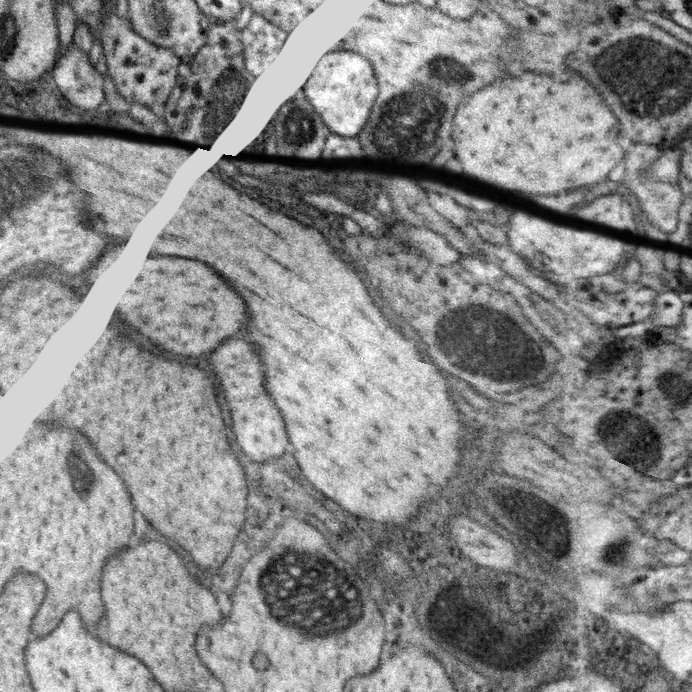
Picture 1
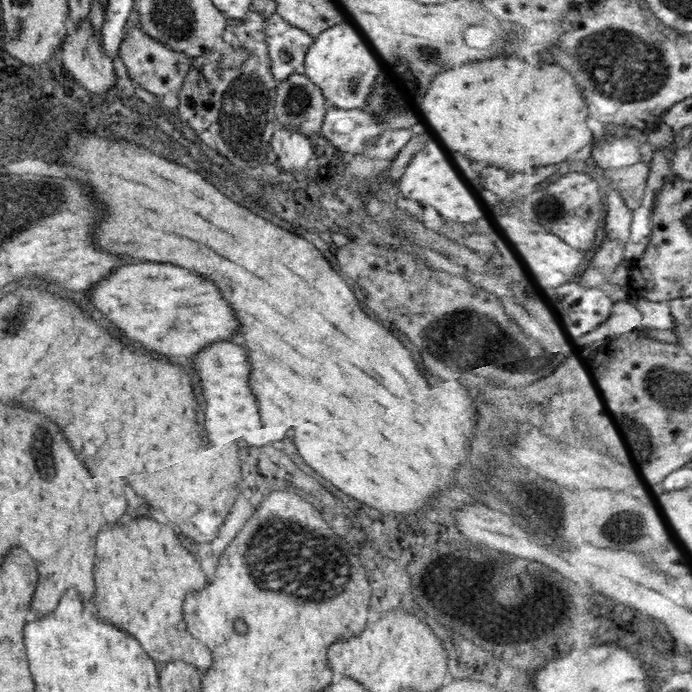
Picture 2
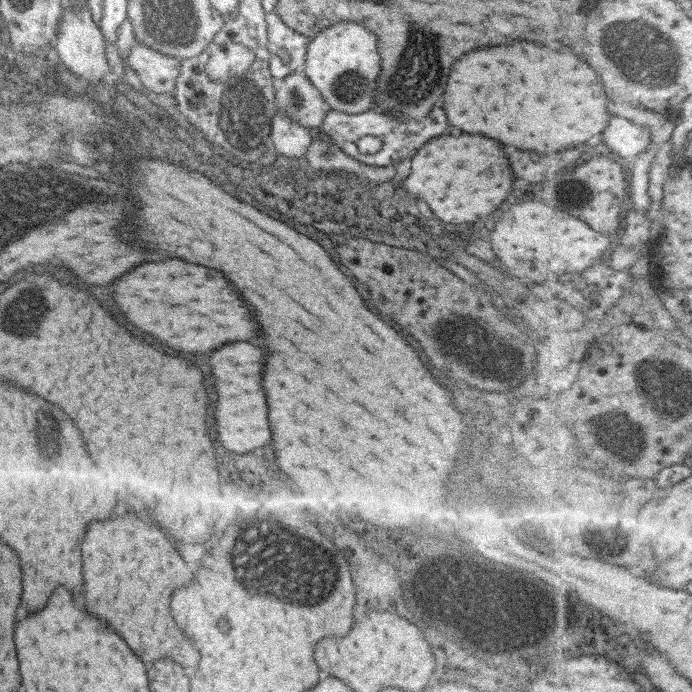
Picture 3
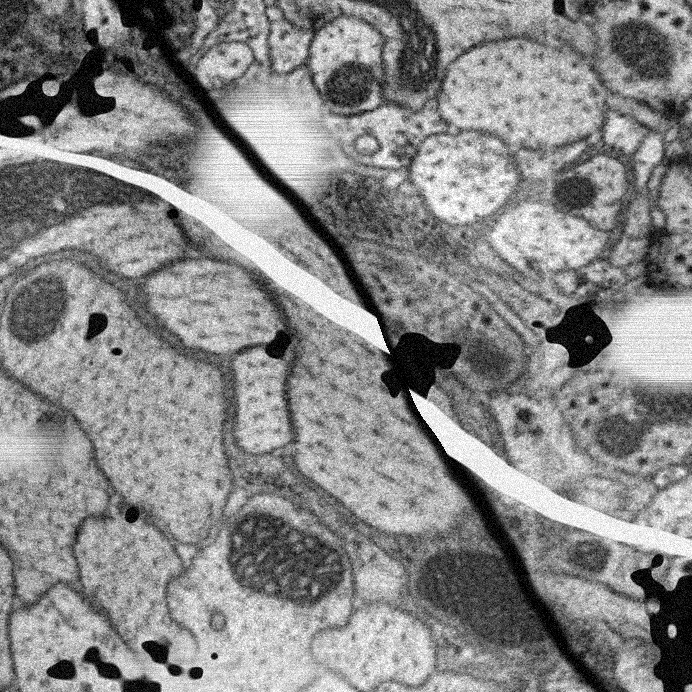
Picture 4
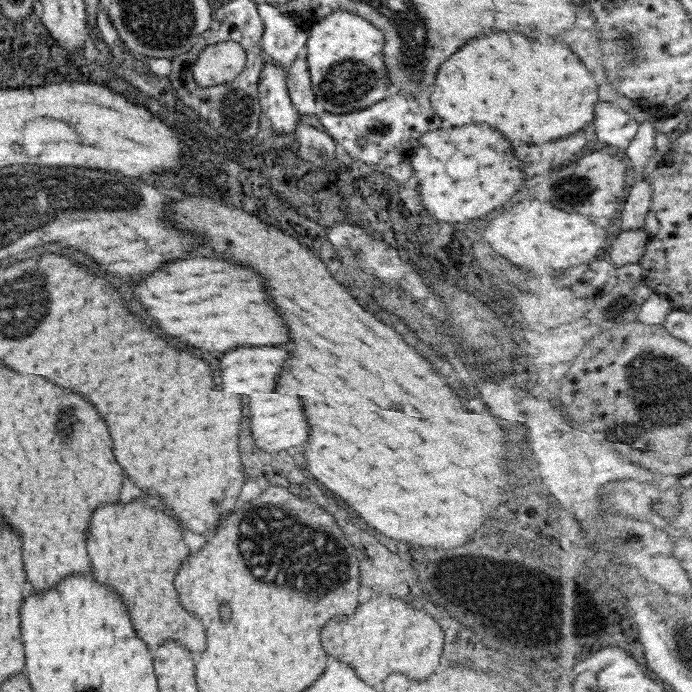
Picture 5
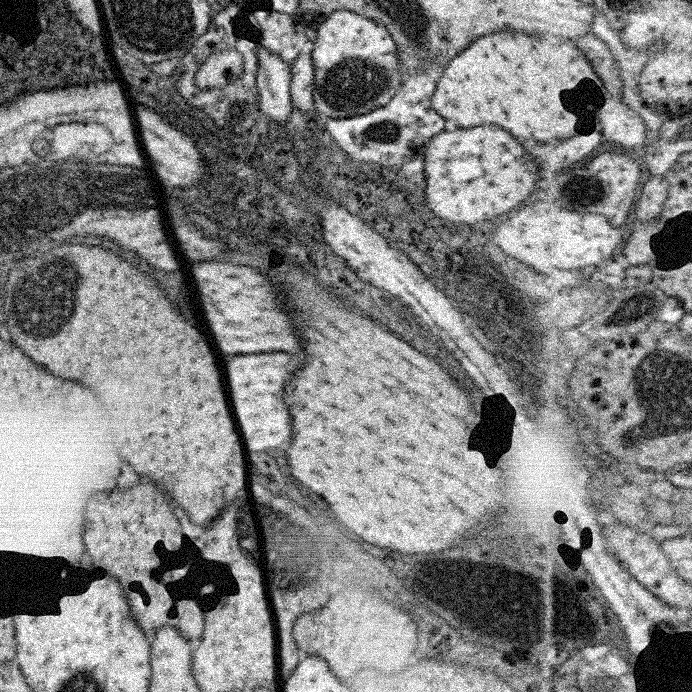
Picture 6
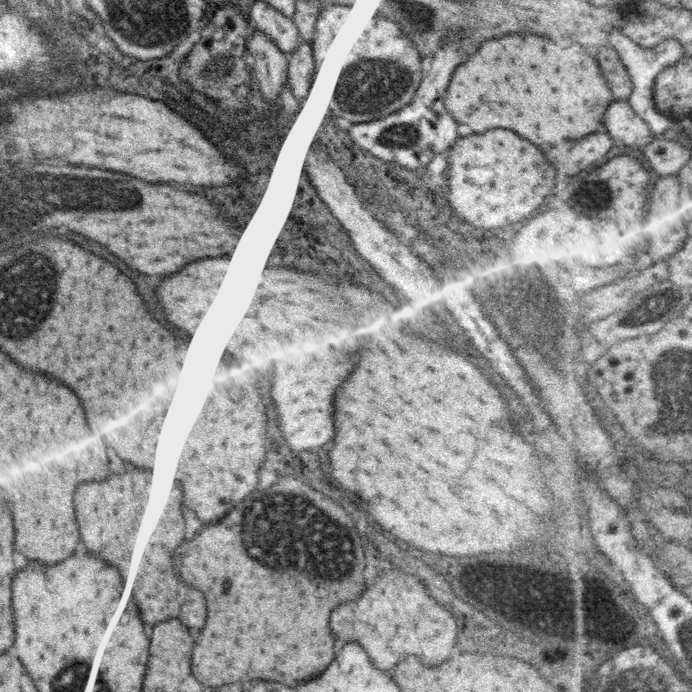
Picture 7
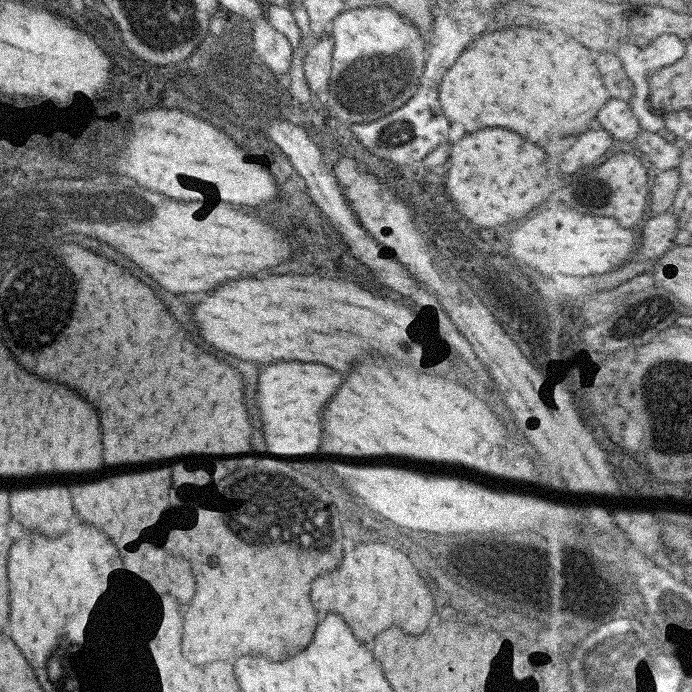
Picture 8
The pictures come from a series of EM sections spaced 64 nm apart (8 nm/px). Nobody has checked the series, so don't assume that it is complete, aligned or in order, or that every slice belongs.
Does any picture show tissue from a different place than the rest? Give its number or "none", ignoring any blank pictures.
none

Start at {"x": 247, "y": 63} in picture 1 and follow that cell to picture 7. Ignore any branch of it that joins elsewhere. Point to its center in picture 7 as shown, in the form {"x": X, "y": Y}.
{"x": 284, "y": 34}

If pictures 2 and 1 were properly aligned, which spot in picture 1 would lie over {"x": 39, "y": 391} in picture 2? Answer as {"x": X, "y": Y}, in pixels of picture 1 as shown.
{"x": 74, "y": 398}

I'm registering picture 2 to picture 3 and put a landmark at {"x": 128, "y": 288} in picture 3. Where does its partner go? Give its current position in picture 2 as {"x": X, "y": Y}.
{"x": 123, "y": 291}

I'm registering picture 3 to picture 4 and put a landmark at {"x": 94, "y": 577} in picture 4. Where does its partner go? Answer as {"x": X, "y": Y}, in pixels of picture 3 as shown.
{"x": 98, "y": 574}

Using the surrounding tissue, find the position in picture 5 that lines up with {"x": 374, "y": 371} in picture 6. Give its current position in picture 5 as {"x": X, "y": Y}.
{"x": 373, "y": 366}

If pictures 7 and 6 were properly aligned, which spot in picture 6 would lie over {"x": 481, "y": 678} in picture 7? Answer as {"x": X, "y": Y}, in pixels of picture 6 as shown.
{"x": 442, "y": 677}

